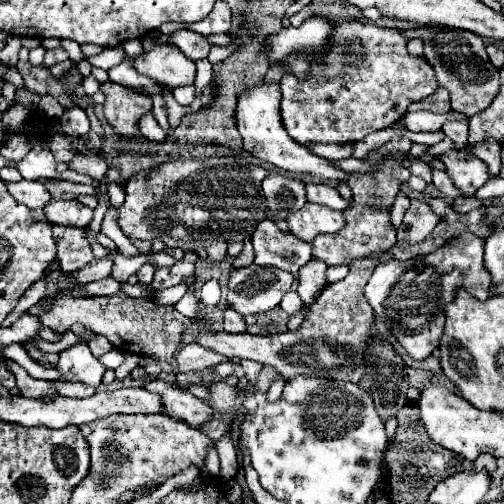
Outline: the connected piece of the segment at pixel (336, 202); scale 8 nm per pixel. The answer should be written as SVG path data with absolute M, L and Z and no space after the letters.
M306 184L306 198L308 202L322 204L334 210L344 210L348 206L348 202L338 194L338 190L328 184Z

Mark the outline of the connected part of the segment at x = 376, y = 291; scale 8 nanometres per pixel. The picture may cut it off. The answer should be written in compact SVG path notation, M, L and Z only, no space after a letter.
M466 232L430 254L404 262L388 260L374 268L364 294L374 308L374 314L390 326L390 332L400 340L414 360L426 358L438 348L438 340L444 330L444 306L454 298L458 286L464 286L478 300L486 300L490 296L488 290L492 276L484 268L482 256L484 240L476 238L472 232Z

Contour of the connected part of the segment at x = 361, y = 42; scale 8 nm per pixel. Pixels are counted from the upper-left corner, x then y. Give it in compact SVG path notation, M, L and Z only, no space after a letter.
M346 18L334 24L336 32L332 32L332 48L328 48L328 52L320 52L320 64L312 68L312 76L308 76L308 80L296 80L296 76L288 72L280 80L282 122L288 134L302 146L312 142L354 144L366 134L394 124L406 114L412 102L428 98L438 88L434 68L424 60L424 56L412 56L408 52L408 40L402 28L376 26L360 18Z

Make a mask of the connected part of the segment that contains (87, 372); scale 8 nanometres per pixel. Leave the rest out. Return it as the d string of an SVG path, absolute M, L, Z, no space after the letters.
M84 341L60 352L58 370L64 374L66 380L84 382L86 385L97 388L98 384L102 382L106 367L96 357L92 356L88 342Z

